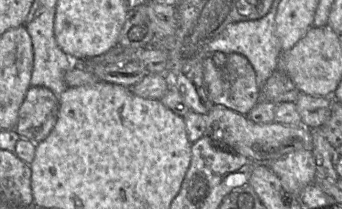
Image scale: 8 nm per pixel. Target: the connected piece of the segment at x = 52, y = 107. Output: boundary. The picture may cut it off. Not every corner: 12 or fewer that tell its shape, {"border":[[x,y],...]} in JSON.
{"border":[[30,86],[18,111],[17,134],[34,144],[57,122],[58,97]]}

